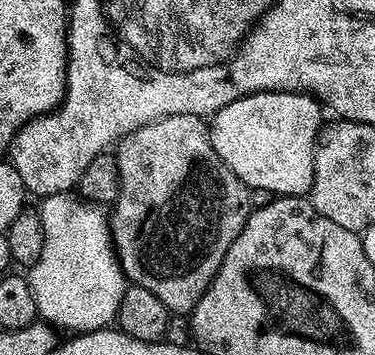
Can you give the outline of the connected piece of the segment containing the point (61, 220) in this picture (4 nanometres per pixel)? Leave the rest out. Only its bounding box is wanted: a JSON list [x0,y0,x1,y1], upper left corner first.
[27,193,129,334]

